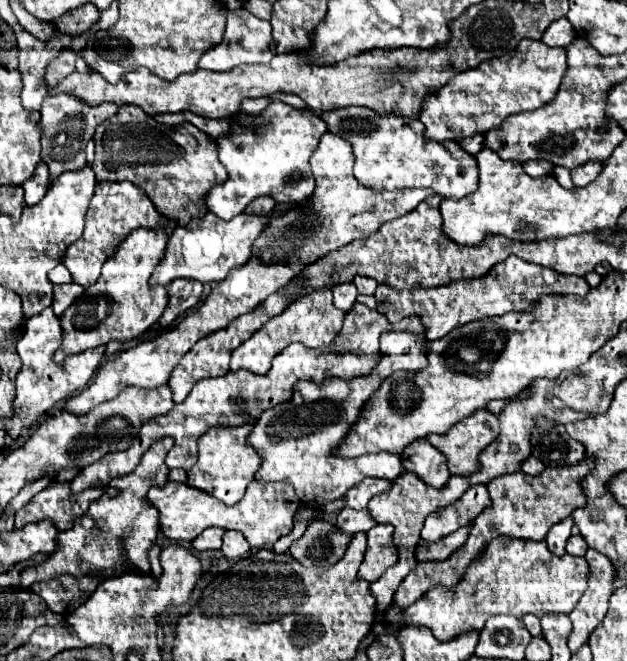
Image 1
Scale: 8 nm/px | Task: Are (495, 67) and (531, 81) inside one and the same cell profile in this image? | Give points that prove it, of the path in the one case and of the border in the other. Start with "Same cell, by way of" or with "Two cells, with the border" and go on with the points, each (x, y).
Same cell, by way of (513, 76)

